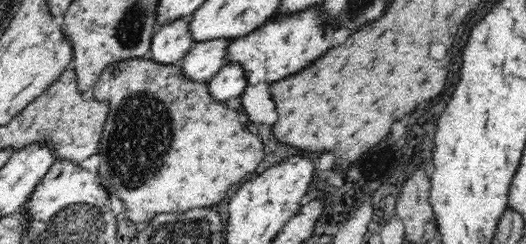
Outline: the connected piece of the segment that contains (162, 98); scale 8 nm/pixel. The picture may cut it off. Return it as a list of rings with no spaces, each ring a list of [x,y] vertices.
[[[149,56],[125,59],[107,65],[95,86],[94,98],[98,98],[98,100],[108,100],[108,102],[110,102],[110,111],[108,111],[108,117],[106,123],[104,123],[102,141],[100,141],[100,147],[98,147],[98,153],[100,154],[100,158],[102,158],[98,170],[102,175],[101,183],[109,190],[110,194],[118,195],[121,200],[126,202],[127,216],[130,221],[136,225],[143,226],[147,224],[157,213],[171,211],[181,212],[190,208],[214,205],[214,203],[218,203],[218,201],[224,197],[224,193],[226,193],[230,187],[234,188],[234,185],[240,183],[249,173],[253,173],[258,168],[258,165],[264,161],[266,155],[264,152],[264,142],[262,142],[262,138],[258,132],[252,132],[252,129],[248,128],[248,126],[240,120],[241,109],[230,107],[228,100],[218,100],[214,98],[214,96],[210,94],[208,83],[186,76],[179,63],[164,64],[152,60]]]

